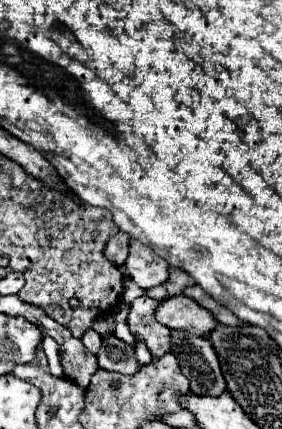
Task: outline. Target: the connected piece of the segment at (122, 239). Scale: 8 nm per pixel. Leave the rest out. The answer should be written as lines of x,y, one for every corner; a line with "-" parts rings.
126,233
115,235
109,240
103,253
112,263
120,267
126,261
126,255
130,253
130,235

